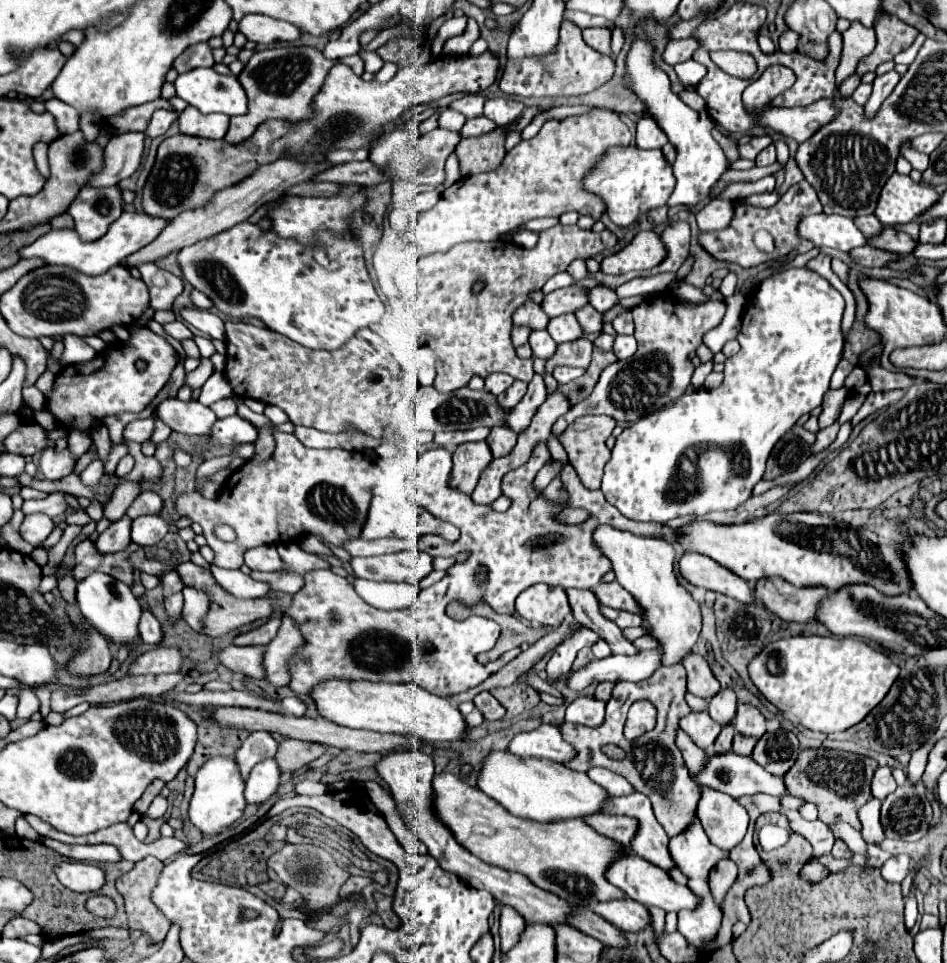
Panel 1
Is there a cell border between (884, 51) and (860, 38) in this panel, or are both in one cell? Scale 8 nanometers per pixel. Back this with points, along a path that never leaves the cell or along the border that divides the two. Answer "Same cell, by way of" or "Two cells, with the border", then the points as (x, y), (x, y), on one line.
Two cells, with the border (855, 74), (860, 59), (867, 57), (875, 49), (877, 39), (874, 28)

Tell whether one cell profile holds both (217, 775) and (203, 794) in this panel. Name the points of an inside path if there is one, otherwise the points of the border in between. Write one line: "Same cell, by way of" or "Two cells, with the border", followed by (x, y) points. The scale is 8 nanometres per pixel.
Same cell, by way of (215, 787)

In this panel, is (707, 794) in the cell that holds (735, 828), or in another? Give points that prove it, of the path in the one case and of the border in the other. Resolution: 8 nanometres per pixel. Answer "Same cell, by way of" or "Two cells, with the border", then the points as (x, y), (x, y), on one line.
Same cell, by way of (712, 813)

